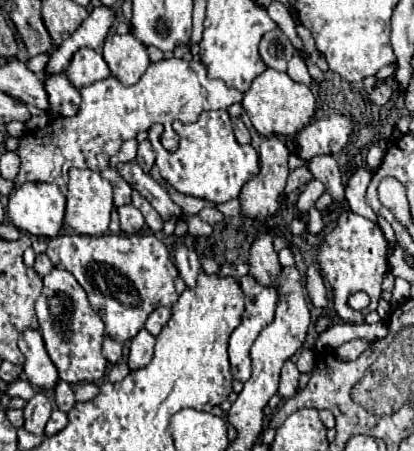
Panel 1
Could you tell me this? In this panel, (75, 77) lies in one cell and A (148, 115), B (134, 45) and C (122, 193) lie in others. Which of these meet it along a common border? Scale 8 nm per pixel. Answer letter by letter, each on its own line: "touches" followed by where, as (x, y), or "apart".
A: touches (95, 83)
B: touches (105, 62)
C: apart

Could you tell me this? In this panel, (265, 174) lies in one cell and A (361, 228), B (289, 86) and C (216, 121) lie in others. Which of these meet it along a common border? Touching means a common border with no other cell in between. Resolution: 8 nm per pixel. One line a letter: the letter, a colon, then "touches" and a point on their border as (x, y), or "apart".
A: apart
B: touches (274, 134)
C: touches (253, 177)

